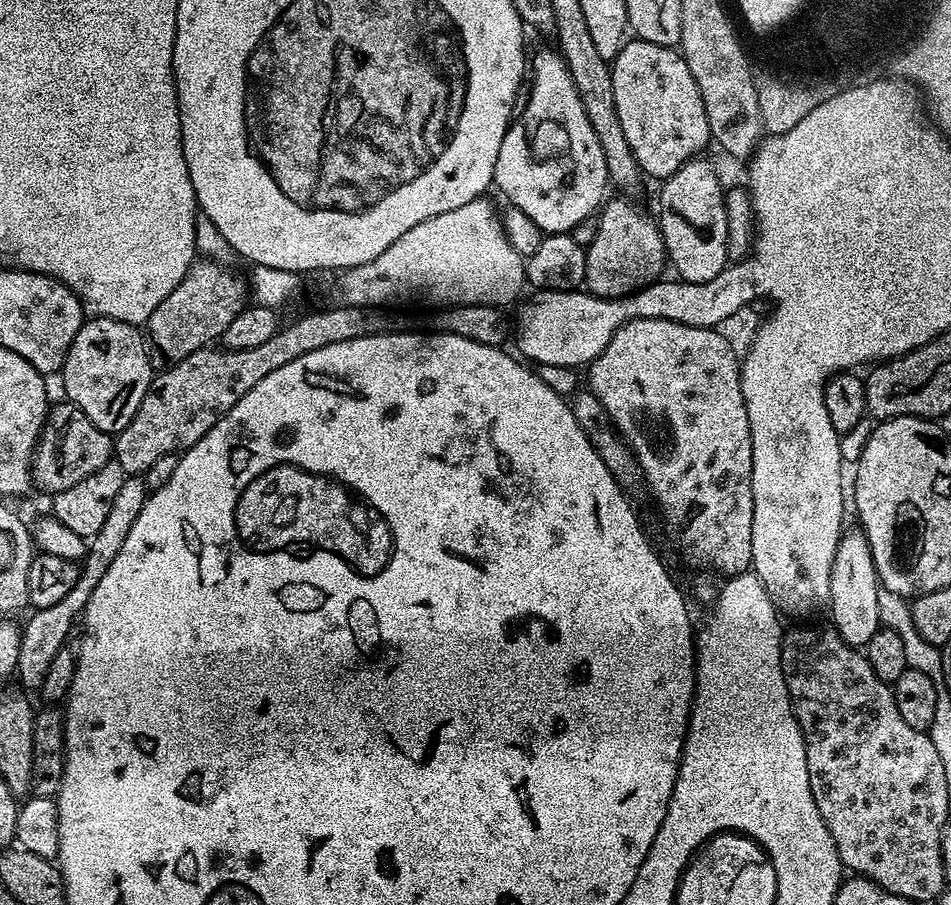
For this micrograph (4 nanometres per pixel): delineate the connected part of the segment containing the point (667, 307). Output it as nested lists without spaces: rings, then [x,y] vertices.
[[[733,261],[725,267],[717,277],[710,282],[686,283],[679,278],[661,278],[644,288],[632,292],[628,296],[602,297],[595,296],[586,290],[568,291],[546,291],[544,289],[535,291],[518,310],[514,316],[514,338],[518,340],[519,350],[526,356],[527,361],[536,364],[566,365],[571,368],[578,368],[578,365],[589,365],[596,360],[598,354],[609,344],[610,338],[616,333],[621,325],[628,320],[638,318],[662,318],[663,320],[681,322],[686,326],[698,326],[699,328],[719,327],[725,318],[730,318],[735,311],[747,308],[756,301],[768,297],[768,288],[747,288],[743,278],[729,279],[729,272],[744,273],[744,266],[740,261]]]

